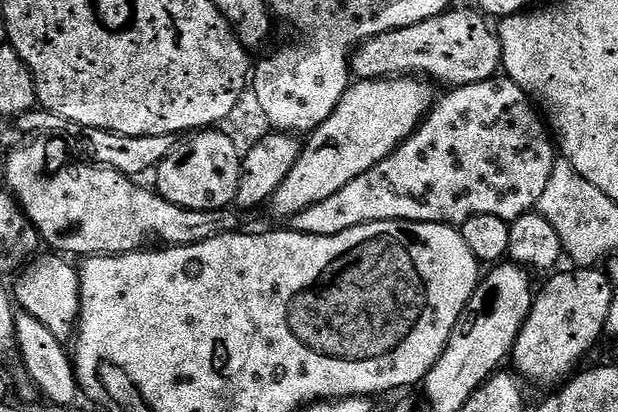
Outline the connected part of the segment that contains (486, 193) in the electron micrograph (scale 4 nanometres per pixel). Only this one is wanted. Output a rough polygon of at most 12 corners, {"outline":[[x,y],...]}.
{"outline":[[518,84],[447,91],[390,156],[290,219],[537,209],[558,157]]}

